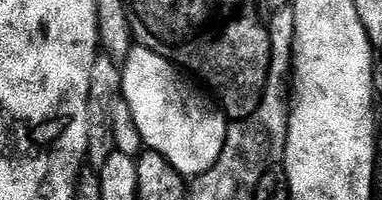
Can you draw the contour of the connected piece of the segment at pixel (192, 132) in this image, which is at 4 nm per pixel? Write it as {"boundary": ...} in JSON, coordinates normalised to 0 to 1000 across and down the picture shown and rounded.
{"boundary":[[[356,220],[335,255],[332,285],[317,315],[317,360],[317,485],[338,515],[338,555],[348,555],[348,615],[359,615],[359,655],[369,655],[377,730],[393,760],[419,765],[484,895],[518,895],[526,870],[545,865],[568,815],[568,795],[579,795],[579,755],[589,735],[599,640],[594,570],[529,440],[508,445],[497,425],[503,410],[445,305],[390,255],[374,225]]]}

